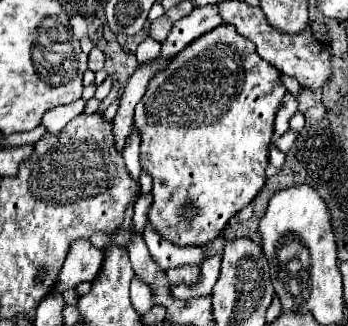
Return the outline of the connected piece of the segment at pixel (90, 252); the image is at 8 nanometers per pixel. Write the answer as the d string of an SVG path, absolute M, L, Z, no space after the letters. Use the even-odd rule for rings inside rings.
M88 239L74 241L58 277L58 291L62 293L84 281L94 281L102 269L102 259L102 249L96 249Z

